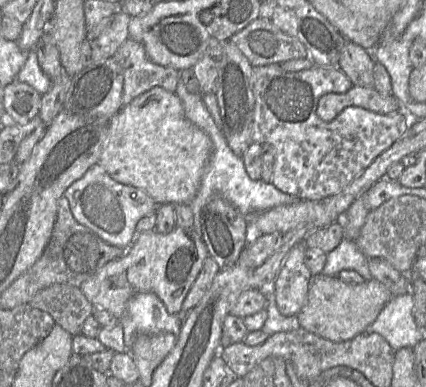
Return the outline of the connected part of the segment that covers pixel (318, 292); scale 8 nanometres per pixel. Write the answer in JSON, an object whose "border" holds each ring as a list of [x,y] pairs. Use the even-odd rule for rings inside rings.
{"border":[[[320,273],[312,277],[307,301],[297,314],[297,319],[300,328],[330,341],[342,342],[365,332],[394,296],[410,292],[409,276],[401,277],[398,282],[387,287],[374,278],[361,284],[349,284],[336,276]]]}

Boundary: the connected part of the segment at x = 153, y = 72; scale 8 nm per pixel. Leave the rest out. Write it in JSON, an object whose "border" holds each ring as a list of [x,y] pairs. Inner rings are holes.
{"border":[[[128,38],[113,57],[123,70],[123,106],[153,87],[176,91],[179,71],[152,62],[142,43]]]}

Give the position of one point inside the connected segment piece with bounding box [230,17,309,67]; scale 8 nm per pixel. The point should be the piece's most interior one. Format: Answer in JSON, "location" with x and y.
{"location":[262,43]}

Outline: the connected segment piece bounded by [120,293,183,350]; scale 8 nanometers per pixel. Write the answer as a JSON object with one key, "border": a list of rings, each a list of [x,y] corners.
{"border":[[[138,293],[128,301],[120,319],[123,340],[131,350],[137,336],[142,334],[172,333],[178,337],[183,320],[178,315],[168,314],[163,302],[153,293]]]}

